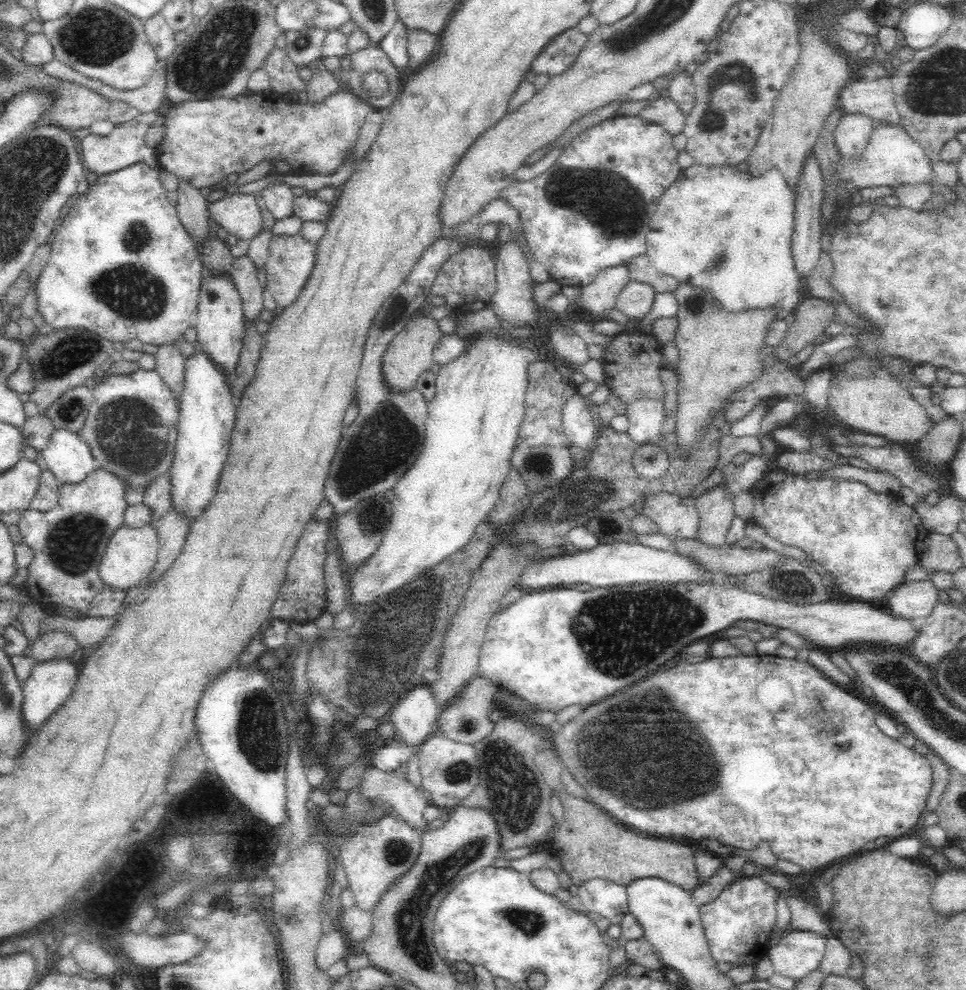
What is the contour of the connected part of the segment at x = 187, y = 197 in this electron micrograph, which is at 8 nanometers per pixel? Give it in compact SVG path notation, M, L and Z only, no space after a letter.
M184 179L178 181L177 194L178 198L176 207L181 224L184 226L184 229L192 235L199 250L199 244L204 240L204 238L206 238L206 236L208 236L208 234L212 233L208 225L209 211L207 210L207 204L209 202L206 200L206 197L202 196L199 189L190 185L190 181Z

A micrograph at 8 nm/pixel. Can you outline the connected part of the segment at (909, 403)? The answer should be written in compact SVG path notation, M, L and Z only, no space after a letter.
M837 369L833 372L828 389L828 405L834 411L836 420L855 431L878 434L891 444L904 447L914 446L932 430L935 423L920 403L914 400L910 391L901 385L898 378L885 372L870 374L868 378L846 378Z

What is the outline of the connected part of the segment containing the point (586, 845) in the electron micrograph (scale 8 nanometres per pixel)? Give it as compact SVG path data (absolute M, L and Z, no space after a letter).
M565 790L560 791L557 797L563 806L564 820L557 826L554 838L548 844L550 852L560 858L562 868L570 875L573 884L579 886L591 878L606 878L628 885L639 878L658 877L693 891L704 882L698 877L694 865L695 852L690 846L651 837L620 825L616 818L588 798L576 797Z

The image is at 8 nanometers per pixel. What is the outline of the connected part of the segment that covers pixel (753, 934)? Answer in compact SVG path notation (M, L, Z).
M761 877L738 878L724 888L716 900L699 906L708 948L716 962L730 966L756 966L758 960L767 956L768 940L776 922L779 892Z

